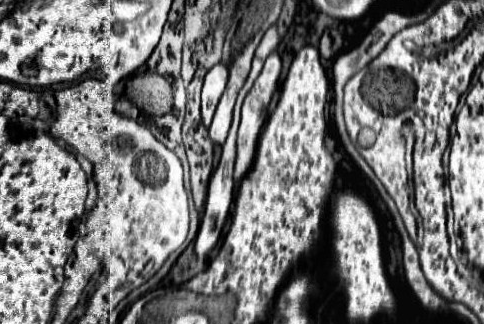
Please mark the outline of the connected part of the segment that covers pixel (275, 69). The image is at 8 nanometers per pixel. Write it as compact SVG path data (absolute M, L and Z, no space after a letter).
M272 53L266 59L264 69L262 69L260 77L256 79L254 87L250 89L250 93L244 99L242 121L240 121L238 139L236 139L236 151L238 151L236 165L234 165L234 179L236 181L240 181L246 175L246 171L250 169L250 165L254 161L256 141L258 141L260 129L266 121L266 109L272 99L272 93L278 88L280 69L282 69L280 55Z

